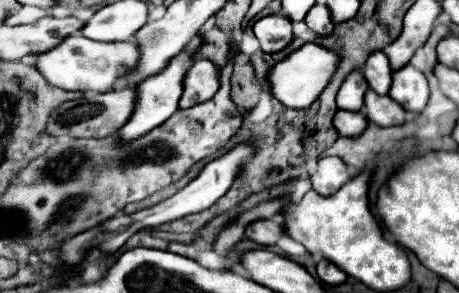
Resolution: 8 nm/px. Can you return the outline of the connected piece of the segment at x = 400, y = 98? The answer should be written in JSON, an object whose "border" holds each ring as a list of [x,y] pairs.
{"border":[[[406,64],[404,68],[394,72],[394,80],[392,80],[388,96],[394,102],[402,104],[404,110],[422,112],[428,102],[428,94],[430,92],[428,92],[426,76],[420,70],[416,70],[414,66]]]}

